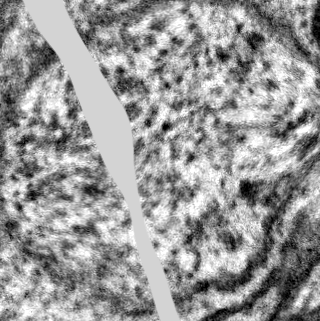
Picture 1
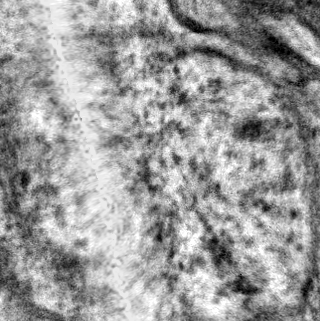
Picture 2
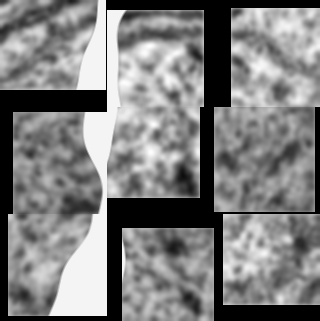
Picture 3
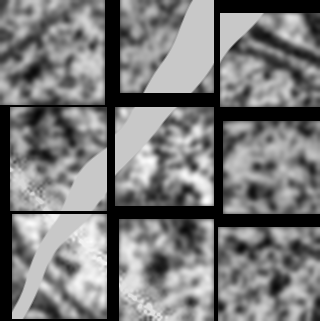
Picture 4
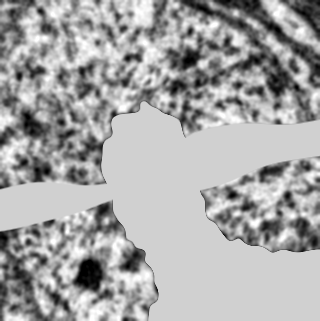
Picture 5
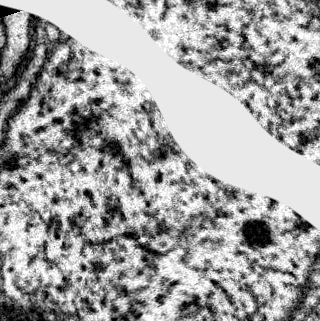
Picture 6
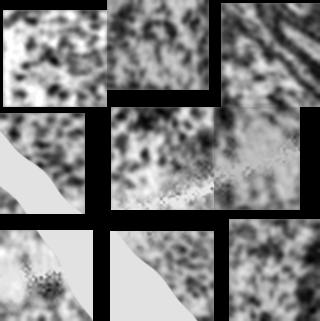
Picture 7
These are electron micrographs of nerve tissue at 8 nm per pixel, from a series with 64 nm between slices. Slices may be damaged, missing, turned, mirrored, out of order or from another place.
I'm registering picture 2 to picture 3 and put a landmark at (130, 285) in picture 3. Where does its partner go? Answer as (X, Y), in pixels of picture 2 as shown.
(175, 299)

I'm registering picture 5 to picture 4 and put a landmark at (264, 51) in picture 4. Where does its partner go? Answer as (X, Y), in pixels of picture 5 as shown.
(214, 8)

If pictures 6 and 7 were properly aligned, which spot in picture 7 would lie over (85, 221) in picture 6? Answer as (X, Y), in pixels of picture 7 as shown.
(150, 57)

